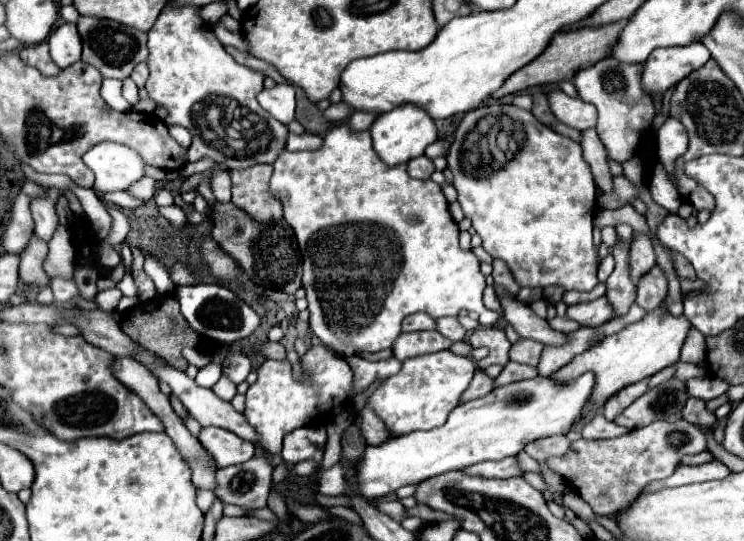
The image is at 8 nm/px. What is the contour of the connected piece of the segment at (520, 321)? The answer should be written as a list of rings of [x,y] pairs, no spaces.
[[[511,294],[501,296],[499,302],[503,308],[503,318],[515,328],[515,332],[521,338],[531,338],[531,340],[537,340],[541,344],[553,344],[553,346],[565,344],[565,340],[567,340],[565,334],[551,330],[547,320],[533,314],[533,310],[525,302],[517,300]]]

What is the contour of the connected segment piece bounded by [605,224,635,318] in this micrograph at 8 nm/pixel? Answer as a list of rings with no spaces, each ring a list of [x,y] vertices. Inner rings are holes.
[[[619,224],[617,234],[621,238],[619,246],[611,252],[615,258],[615,270],[607,278],[607,300],[613,306],[613,318],[621,318],[629,312],[629,306],[635,302],[635,284],[629,278],[629,242],[633,236],[631,226]]]

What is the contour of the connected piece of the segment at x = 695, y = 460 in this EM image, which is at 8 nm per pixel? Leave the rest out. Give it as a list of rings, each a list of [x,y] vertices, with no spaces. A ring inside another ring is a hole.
[[[707,449],[697,455],[687,455],[683,458],[683,464],[701,465],[714,459],[713,454]]]

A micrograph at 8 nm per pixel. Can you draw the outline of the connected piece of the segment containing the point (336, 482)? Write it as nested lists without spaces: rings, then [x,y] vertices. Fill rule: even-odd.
[[[335,464],[331,470],[325,470],[317,478],[317,492],[329,496],[343,496],[347,492],[347,482],[343,480],[341,464]]]

